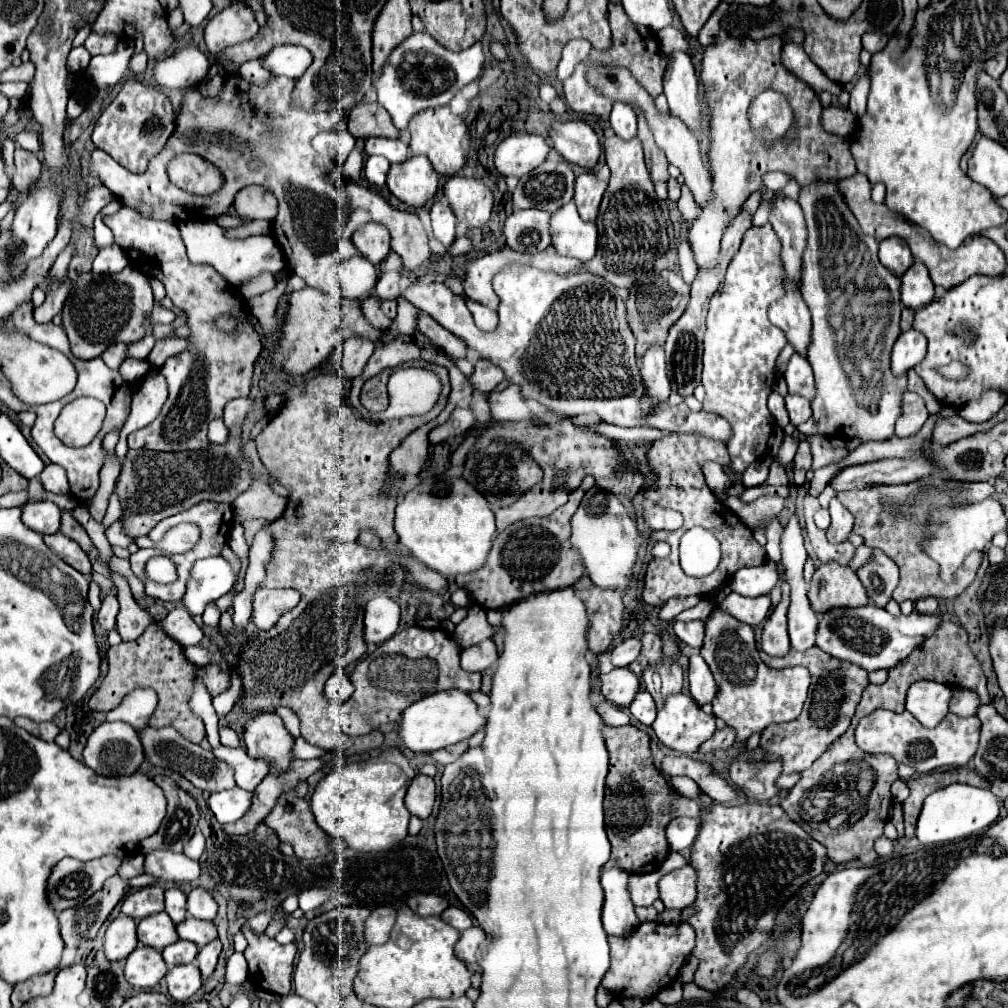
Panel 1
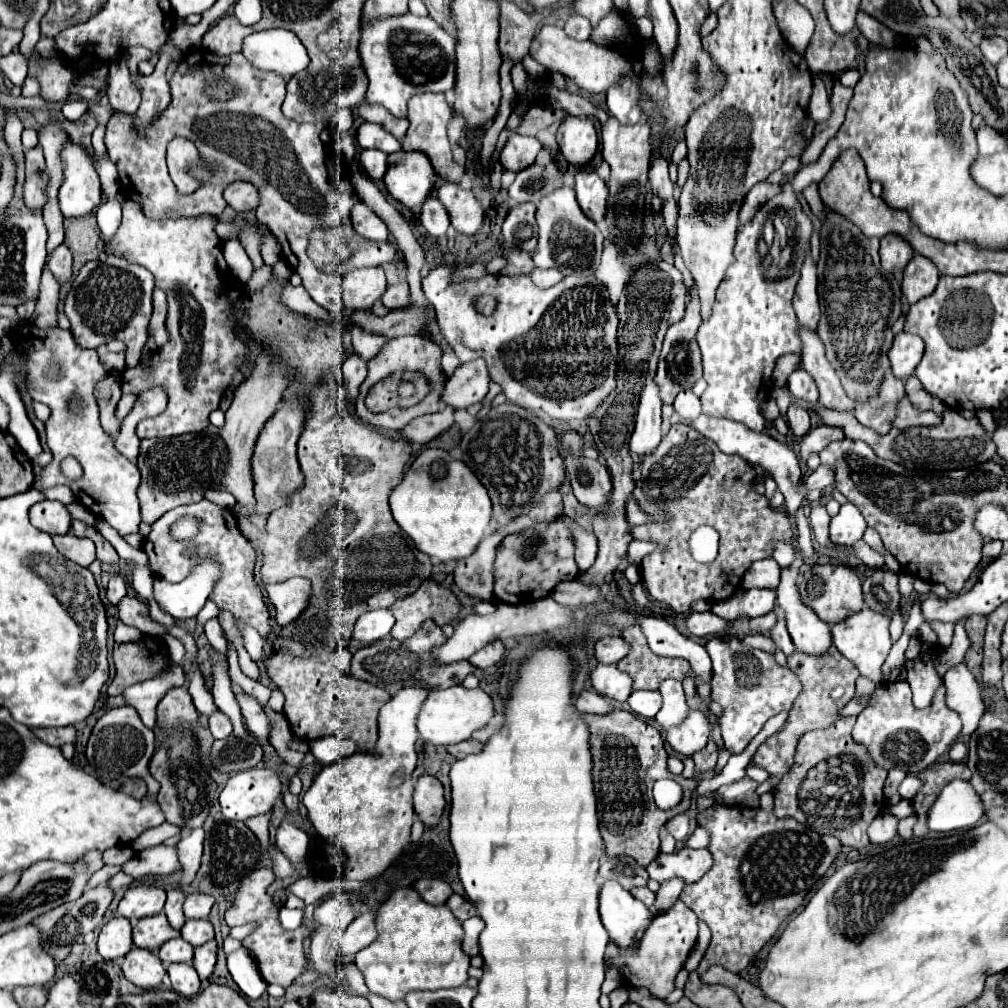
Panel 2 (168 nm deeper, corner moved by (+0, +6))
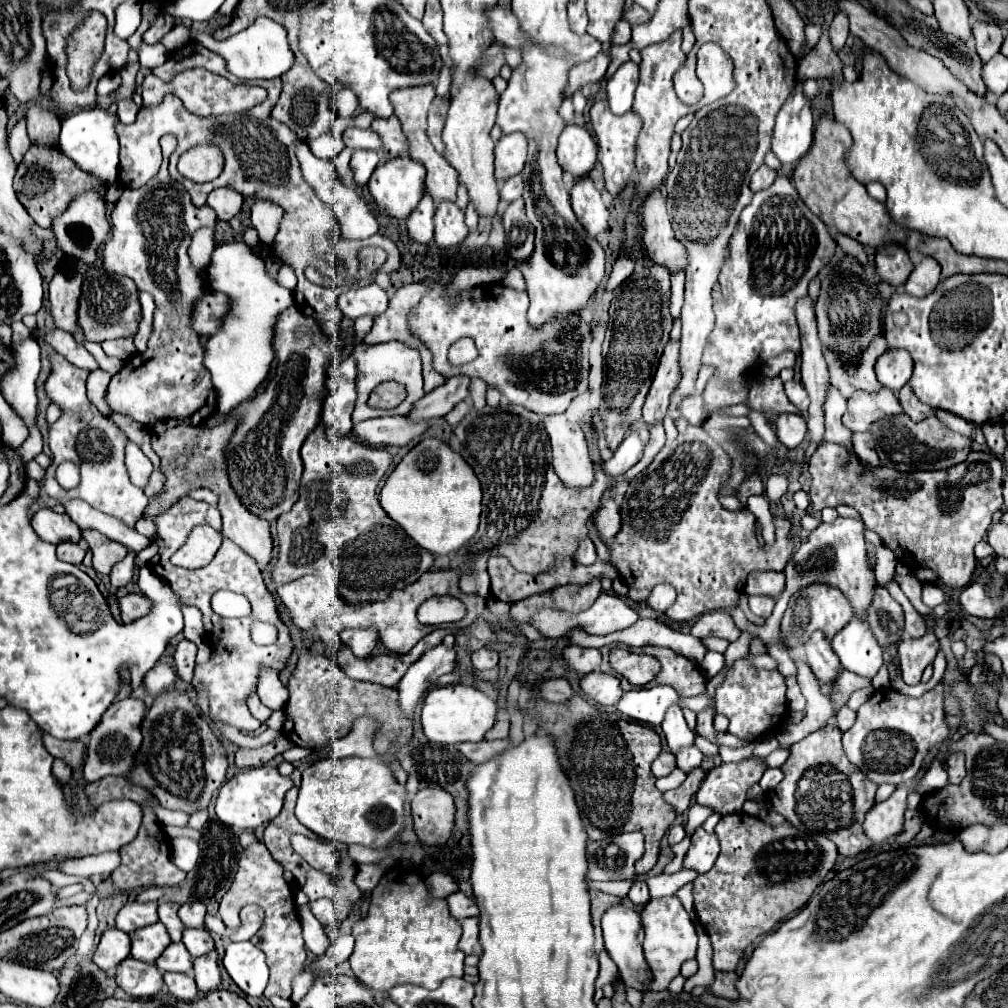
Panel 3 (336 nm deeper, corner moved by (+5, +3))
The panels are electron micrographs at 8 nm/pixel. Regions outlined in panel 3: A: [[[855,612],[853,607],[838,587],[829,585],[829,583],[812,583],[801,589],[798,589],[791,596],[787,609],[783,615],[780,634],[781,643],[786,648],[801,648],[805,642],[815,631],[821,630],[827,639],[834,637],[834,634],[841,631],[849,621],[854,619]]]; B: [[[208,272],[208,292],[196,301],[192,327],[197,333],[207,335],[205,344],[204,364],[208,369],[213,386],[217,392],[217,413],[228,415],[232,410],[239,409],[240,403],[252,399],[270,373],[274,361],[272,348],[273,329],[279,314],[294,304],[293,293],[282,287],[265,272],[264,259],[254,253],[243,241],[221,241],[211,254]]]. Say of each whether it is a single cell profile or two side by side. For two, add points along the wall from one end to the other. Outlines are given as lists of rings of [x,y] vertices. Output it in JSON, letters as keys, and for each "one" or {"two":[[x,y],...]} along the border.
{"A":"one","B":{"two":[[209,287],[224,292],[230,299],[231,305],[227,316],[216,333],[209,336]]}}

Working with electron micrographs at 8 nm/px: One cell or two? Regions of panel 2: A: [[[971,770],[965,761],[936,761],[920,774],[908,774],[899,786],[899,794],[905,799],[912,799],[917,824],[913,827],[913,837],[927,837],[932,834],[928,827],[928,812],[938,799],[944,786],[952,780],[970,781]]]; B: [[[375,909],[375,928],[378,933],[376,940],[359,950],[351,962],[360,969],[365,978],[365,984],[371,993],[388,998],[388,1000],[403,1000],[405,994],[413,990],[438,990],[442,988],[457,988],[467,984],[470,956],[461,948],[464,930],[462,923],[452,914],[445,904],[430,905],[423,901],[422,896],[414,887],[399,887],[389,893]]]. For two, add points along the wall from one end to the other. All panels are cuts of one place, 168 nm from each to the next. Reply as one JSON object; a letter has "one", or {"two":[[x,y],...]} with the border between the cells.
{"A":{"two":[[917,776],[922,780],[922,784],[913,799]]},"B":"one"}

